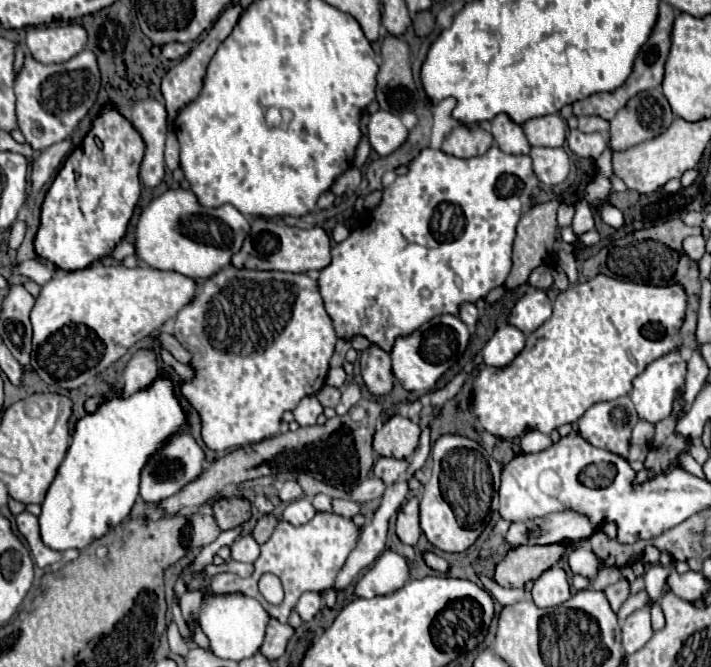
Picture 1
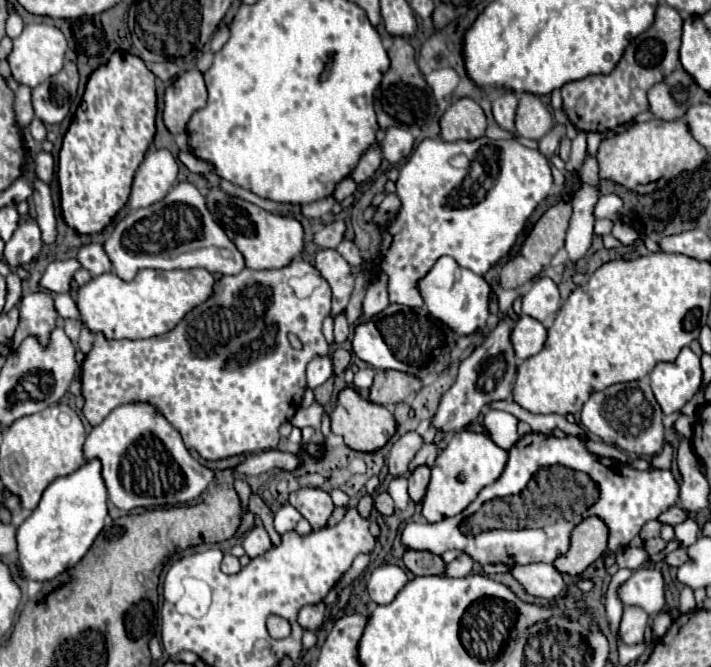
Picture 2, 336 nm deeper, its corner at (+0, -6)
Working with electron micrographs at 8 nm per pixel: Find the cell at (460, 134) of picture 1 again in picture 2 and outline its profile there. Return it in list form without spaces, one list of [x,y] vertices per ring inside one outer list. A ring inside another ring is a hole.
[[[459,99],[439,121],[443,141],[475,141],[485,135],[487,117],[473,99]]]

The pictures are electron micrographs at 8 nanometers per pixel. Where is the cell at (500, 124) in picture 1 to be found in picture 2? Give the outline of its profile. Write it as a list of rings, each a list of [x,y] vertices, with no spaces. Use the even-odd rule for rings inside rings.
[[[505,91],[501,97],[497,97],[491,103],[491,111],[495,117],[495,123],[505,131],[515,131],[515,109],[517,109],[517,95],[511,91]]]

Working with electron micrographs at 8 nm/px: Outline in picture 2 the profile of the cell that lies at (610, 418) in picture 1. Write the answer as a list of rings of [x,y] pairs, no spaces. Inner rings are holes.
[[[647,377],[633,383],[619,383],[607,387],[605,391],[593,393],[581,411],[581,425],[589,433],[601,437],[605,443],[617,445],[619,449],[635,455],[655,455],[663,449],[665,429],[661,419],[663,413],[657,407]]]

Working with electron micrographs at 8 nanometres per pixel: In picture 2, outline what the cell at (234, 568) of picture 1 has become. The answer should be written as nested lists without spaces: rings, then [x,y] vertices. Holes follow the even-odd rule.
[[[225,553],[221,569],[223,569],[223,573],[227,573],[227,575],[233,575],[233,573],[239,573],[239,571],[241,571],[241,565],[239,565],[239,559],[237,559],[237,557],[233,557],[233,555],[229,555],[229,553]]]

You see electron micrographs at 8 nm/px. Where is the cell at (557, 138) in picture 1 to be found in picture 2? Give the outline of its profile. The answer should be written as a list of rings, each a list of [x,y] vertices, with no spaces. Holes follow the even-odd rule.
[[[519,95],[515,127],[521,137],[539,141],[553,129],[553,115],[537,95]]]

